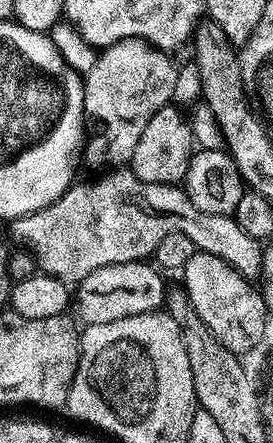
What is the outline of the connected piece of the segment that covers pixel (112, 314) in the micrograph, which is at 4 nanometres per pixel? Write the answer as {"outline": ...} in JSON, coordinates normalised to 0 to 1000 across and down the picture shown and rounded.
{"outline":[[[535,587],[352,605],[352,614],[308,623],[308,632],[282,639],[267,657],[264,691],[275,702],[286,698],[282,725],[315,736],[410,731],[410,722],[454,722],[469,713],[575,702],[601,682],[590,625],[597,621]]]}

